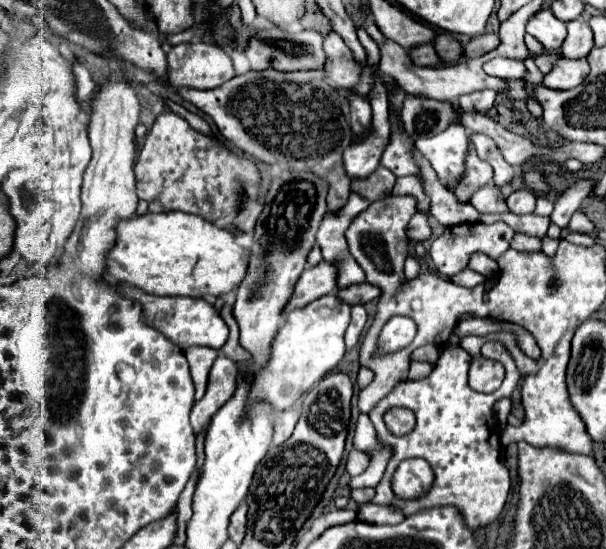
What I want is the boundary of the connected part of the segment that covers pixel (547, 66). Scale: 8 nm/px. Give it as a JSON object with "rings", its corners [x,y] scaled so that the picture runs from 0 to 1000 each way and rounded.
{"rings":[[[891,98],[891,102],[884,102],[884,120],[891,124],[891,131],[894,135],[901,135],[901,131],[908,131],[911,124],[914,124],[914,113],[921,109],[921,102],[917,98]]]}

